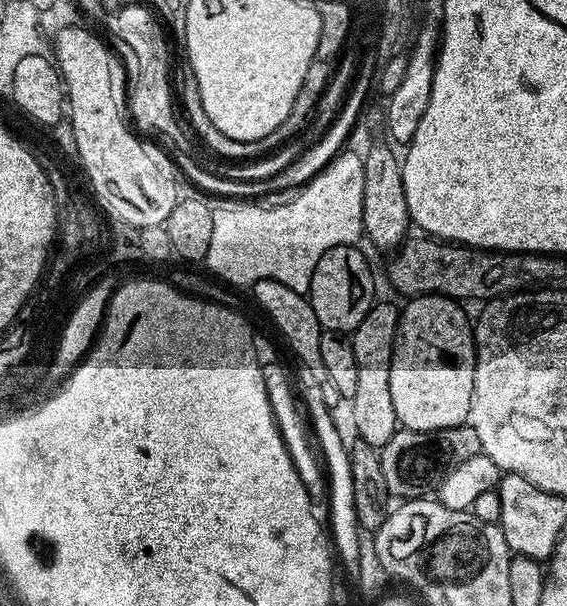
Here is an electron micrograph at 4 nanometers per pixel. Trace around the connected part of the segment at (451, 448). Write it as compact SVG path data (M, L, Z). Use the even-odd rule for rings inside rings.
M470 424L445 428L444 430L396 429L395 435L379 450L381 472L389 492L399 500L416 497L415 482L419 486L434 487L457 464L477 456L481 452L481 439Z

